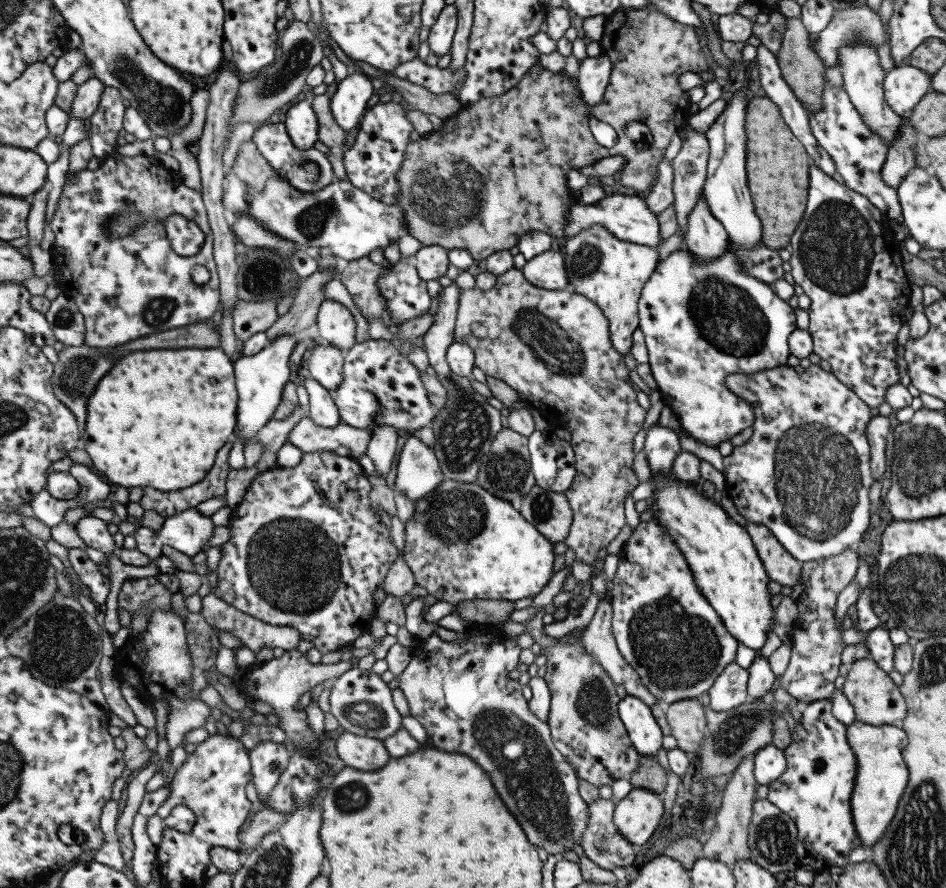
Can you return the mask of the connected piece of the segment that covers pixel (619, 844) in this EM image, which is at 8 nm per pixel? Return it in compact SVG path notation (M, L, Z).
M599 798L587 805L587 828L579 843L583 854L599 868L608 871L632 864L637 855L632 844L615 830L612 821L614 802Z

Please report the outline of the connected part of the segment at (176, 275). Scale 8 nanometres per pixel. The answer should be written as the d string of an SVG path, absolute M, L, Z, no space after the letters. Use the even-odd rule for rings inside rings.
M114 153L105 158L97 169L66 171L55 213L49 222L54 234L53 248L50 250L54 259L51 272L54 275L54 286L58 292L70 298L82 314L84 344L105 349L155 332L211 319L219 305L218 274L212 259L212 232L200 192L181 184L177 173L165 169L151 157L137 155L128 158ZM125 213L135 213L145 222L127 237L110 239L104 233L104 228L109 225L111 217ZM171 214L192 221L204 234L203 244L193 256L179 256L170 247L161 223ZM193 266L205 266L209 272L207 283L195 284L190 280Z

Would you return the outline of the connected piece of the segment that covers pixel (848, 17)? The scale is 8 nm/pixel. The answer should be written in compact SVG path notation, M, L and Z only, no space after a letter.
M865 3L855 8L833 13L829 24L823 30L816 33L808 33L808 45L821 59L823 66L835 66L838 64L838 50L850 42L864 42L870 46L880 46L888 41L888 28L883 25L879 14L871 11Z

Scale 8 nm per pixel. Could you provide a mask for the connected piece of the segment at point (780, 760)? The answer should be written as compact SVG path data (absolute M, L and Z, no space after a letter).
M771 742L756 750L752 757L752 775L757 784L769 784L784 771L786 762L781 749L777 749Z

